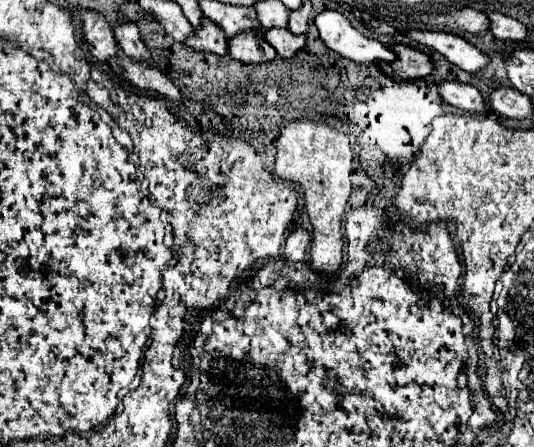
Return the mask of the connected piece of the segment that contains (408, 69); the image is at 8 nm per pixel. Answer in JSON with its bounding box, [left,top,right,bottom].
[380,44,434,82]

